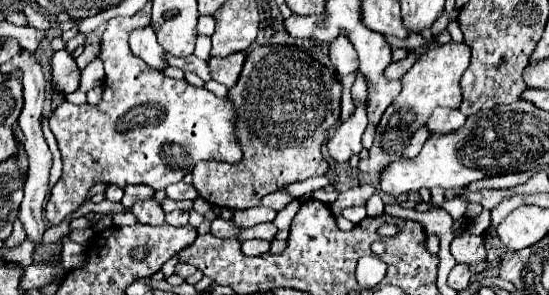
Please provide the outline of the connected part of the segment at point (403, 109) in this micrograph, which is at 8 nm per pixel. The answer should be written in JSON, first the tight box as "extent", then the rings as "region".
{"extent":[368,43,470,173],"region":[[[446,43],[438,47],[430,47],[420,59],[412,65],[412,69],[402,77],[402,93],[390,103],[390,107],[384,111],[380,125],[376,129],[376,139],[370,149],[368,157],[368,173],[378,171],[386,167],[388,163],[396,161],[402,153],[402,149],[408,145],[410,137],[424,127],[432,111],[440,107],[452,107],[458,109],[462,103],[462,89],[460,89],[460,77],[470,65],[470,47],[466,43]]]}

